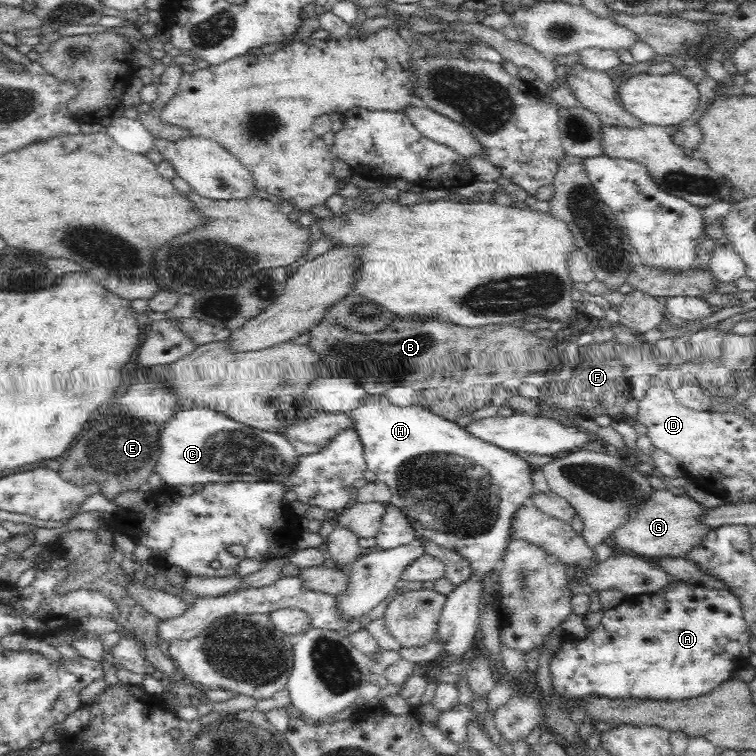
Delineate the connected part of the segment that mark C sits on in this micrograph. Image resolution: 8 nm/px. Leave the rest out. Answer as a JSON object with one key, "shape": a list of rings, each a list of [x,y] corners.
{"shape":[[[207,408],[178,410],[162,426],[159,439],[159,455],[154,472],[160,476],[164,489],[173,491],[176,486],[194,486],[210,482],[277,482],[287,480],[297,463],[295,448],[280,434],[240,424],[220,412]]]}

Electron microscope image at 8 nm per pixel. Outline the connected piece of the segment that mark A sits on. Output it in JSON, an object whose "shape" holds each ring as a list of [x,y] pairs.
{"shape":[[[683,581],[670,584],[664,590],[658,590],[652,594],[640,594],[629,597],[618,607],[604,611],[602,622],[591,632],[587,631],[583,639],[577,640],[570,634],[564,637],[563,646],[550,660],[550,678],[554,691],[562,698],[575,699],[586,698],[586,696],[598,696],[610,700],[617,699],[646,699],[646,700],[670,700],[680,701],[686,698],[700,697],[712,689],[720,686],[722,682],[735,677],[738,670],[749,666],[750,637],[751,633],[746,621],[744,621],[744,611],[738,598],[734,597],[727,589],[714,590],[706,586],[697,586]]]}

